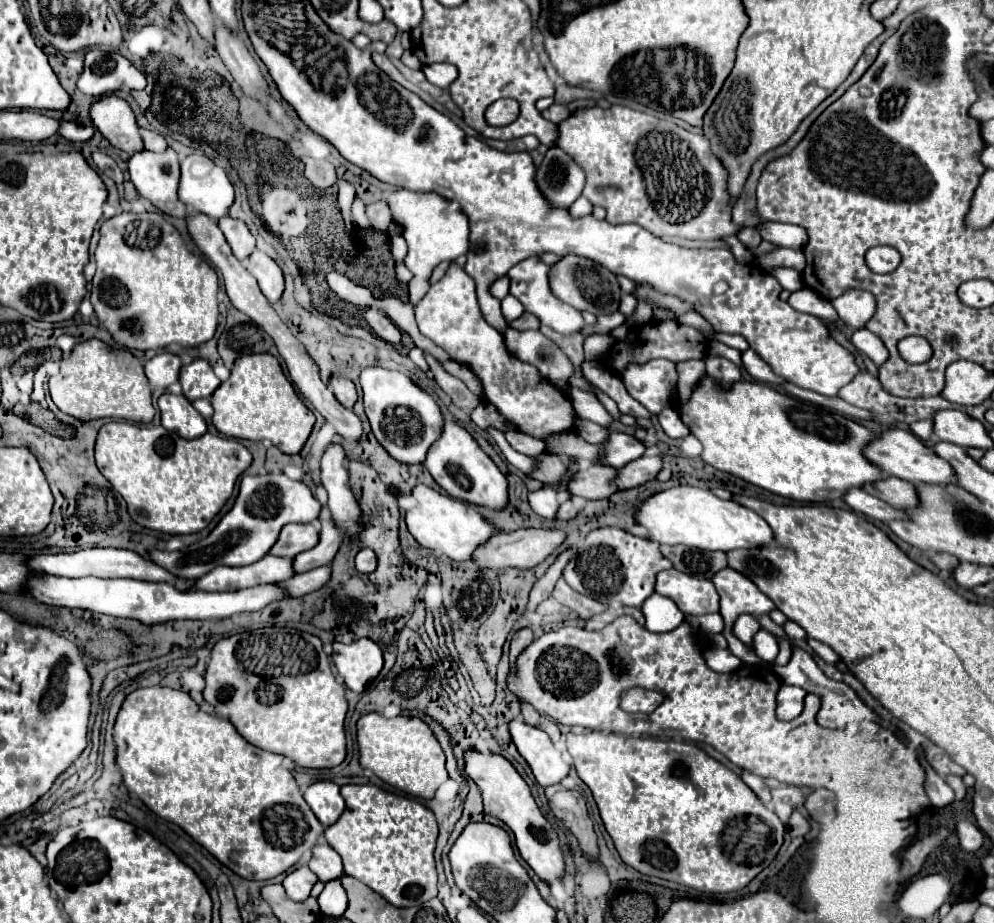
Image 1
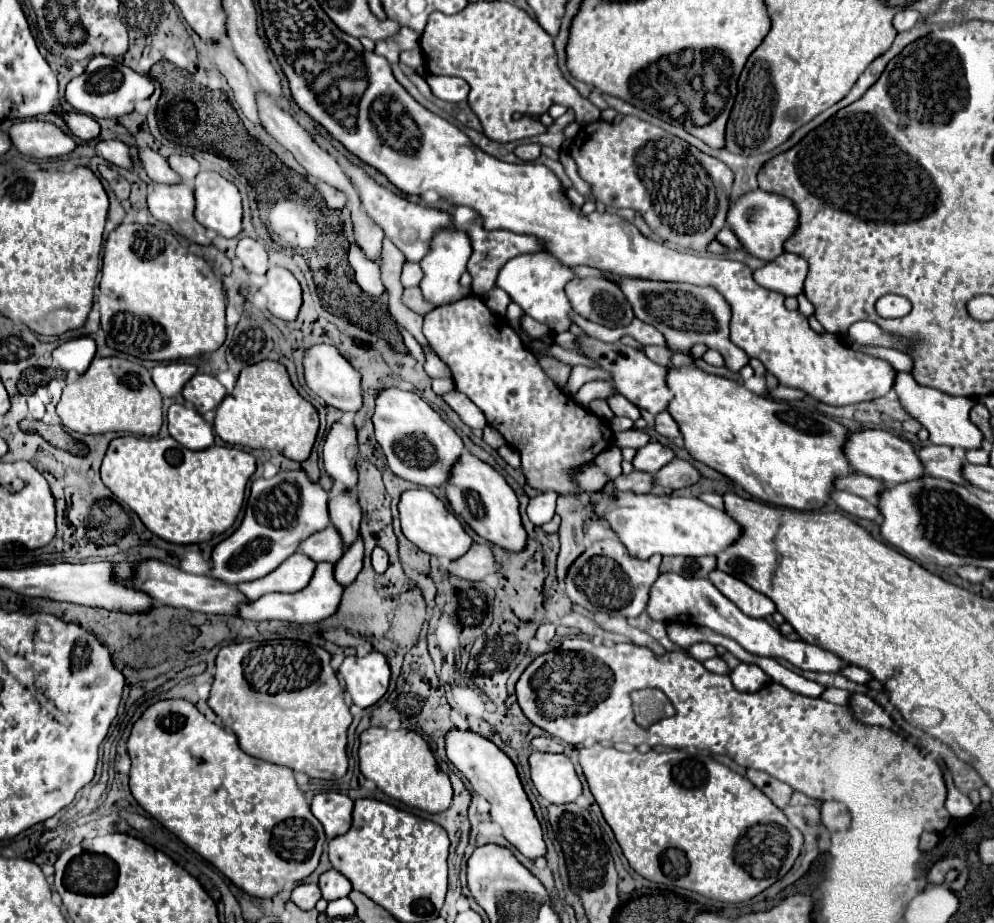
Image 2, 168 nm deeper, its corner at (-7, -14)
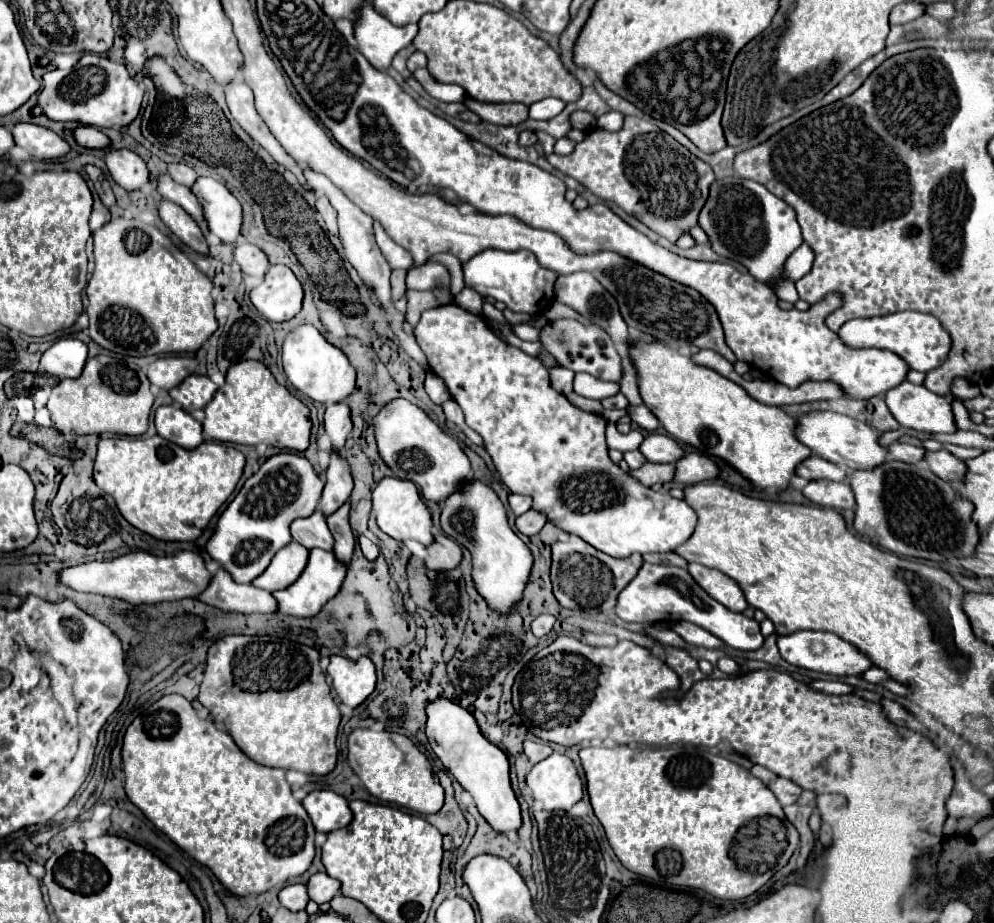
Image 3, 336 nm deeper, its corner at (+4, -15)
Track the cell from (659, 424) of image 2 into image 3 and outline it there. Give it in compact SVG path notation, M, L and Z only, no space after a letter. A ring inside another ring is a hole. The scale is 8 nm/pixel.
M629 406L627 412L631 422L635 422L639 428L647 432L655 432L659 428L659 420L653 416L653 412L647 406Z

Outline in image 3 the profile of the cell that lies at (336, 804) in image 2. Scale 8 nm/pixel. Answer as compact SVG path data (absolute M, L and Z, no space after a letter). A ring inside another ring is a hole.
M315 790L303 798L303 808L307 810L317 832L329 834L333 830L345 828L351 822L351 810L343 796L333 790Z

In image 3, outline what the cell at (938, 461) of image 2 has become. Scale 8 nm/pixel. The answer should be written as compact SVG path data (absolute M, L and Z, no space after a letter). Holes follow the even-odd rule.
M895 442L893 446L889 446L889 460L899 460L905 464L919 464L925 460L925 450L913 444Z

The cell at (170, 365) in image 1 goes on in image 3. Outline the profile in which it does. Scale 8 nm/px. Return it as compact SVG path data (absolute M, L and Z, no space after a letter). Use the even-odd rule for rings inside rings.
M165 356L155 360L149 366L147 378L151 384L163 388L163 390L171 390L177 384L181 384L181 380L185 380L185 376L191 376L197 368L197 360L195 358L187 358L187 356Z

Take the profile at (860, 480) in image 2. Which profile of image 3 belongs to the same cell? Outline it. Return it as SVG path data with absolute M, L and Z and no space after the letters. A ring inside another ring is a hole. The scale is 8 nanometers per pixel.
M811 456L809 460L801 462L797 466L797 474L809 482L813 480L833 480L833 482L847 482L847 472L839 468L833 462L827 462L823 458Z

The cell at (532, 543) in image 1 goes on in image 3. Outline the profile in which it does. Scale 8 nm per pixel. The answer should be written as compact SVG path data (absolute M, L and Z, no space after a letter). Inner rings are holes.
M437 534L435 536L435 544L431 544L427 548L427 560L425 560L425 564L431 570L445 572L445 570L459 568L461 558L463 558L461 546L453 538L449 538L445 534Z

